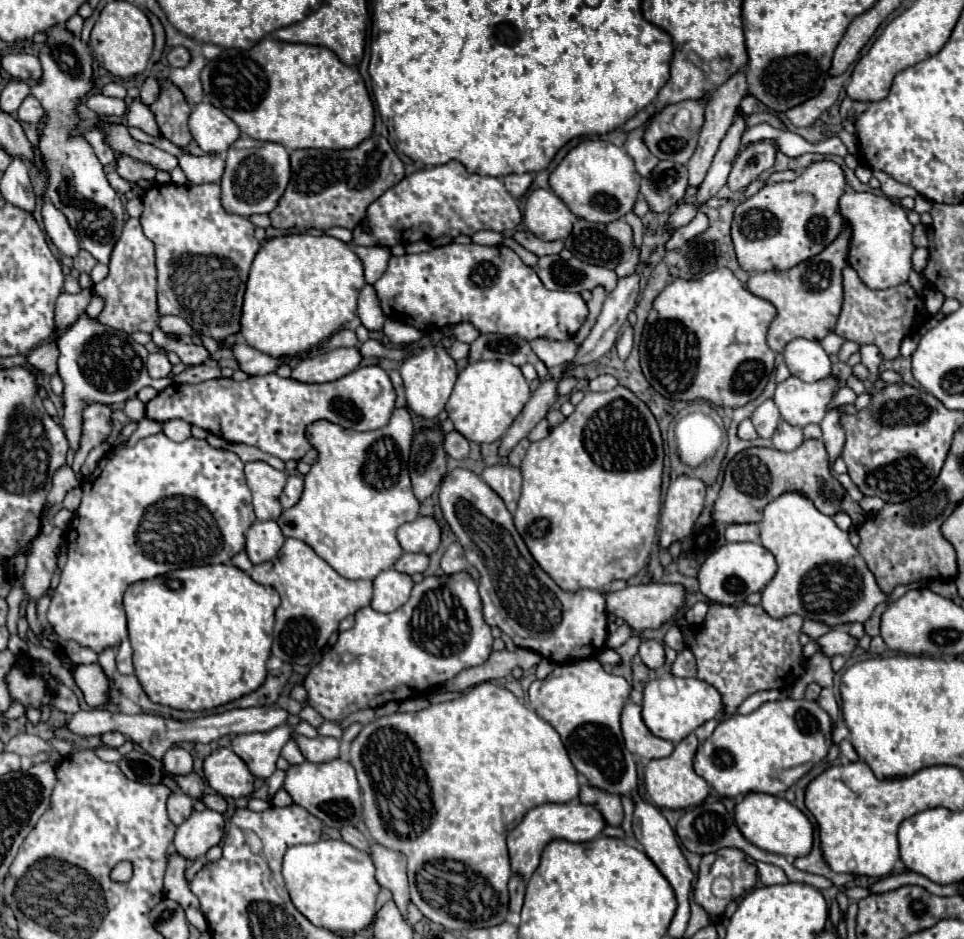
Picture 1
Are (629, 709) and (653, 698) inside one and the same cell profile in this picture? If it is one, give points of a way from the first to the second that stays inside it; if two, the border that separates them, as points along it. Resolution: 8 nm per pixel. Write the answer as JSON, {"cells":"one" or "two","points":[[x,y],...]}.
{"cells":"two","points":[[641,705],[642,720],[648,727],[648,730],[654,736],[676,744]]}

